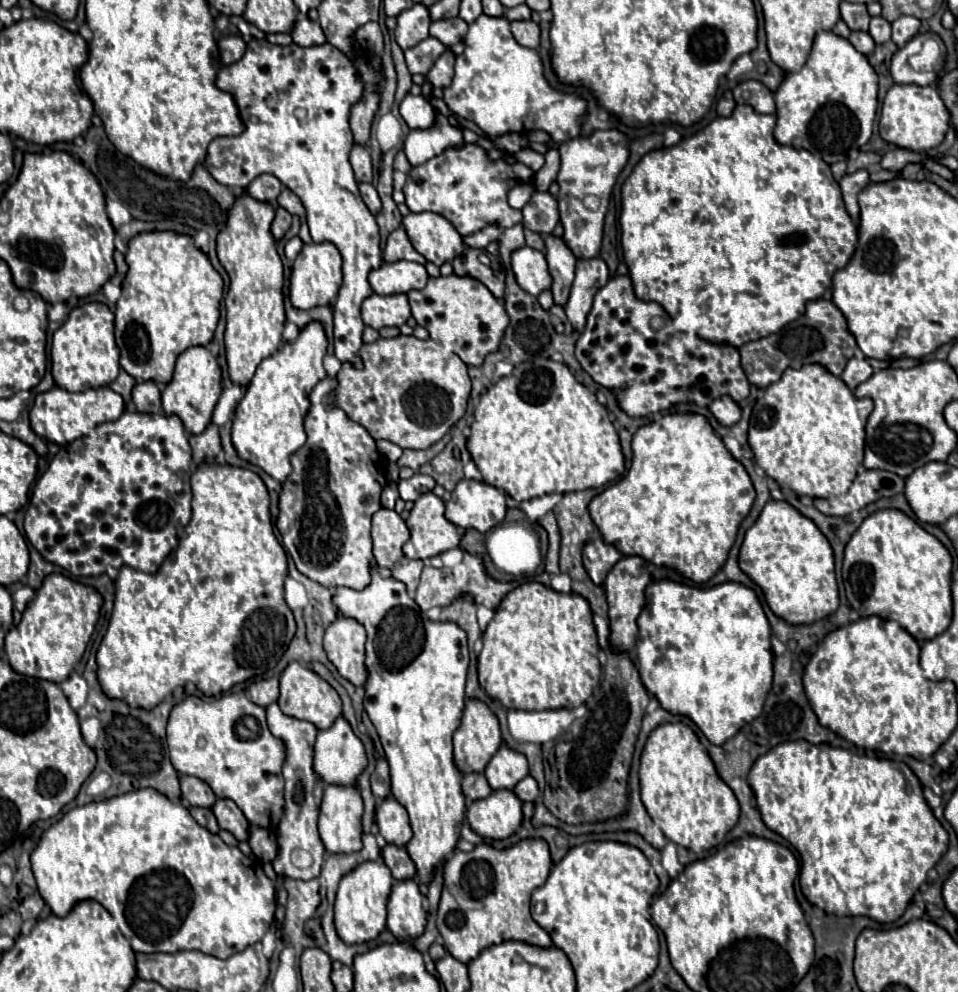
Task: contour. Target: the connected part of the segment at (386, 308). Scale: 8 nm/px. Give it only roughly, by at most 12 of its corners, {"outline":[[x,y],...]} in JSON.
{"outline":[[373,293],[363,301],[365,325],[401,327],[411,317],[407,295]]}

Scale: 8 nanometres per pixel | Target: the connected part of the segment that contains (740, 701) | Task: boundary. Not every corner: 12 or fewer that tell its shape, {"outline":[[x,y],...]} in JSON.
{"outline":[[731,581],[647,585],[637,669],[725,743],[771,691],[771,627]]}

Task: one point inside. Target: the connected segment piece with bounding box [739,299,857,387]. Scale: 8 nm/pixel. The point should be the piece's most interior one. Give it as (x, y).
(820, 335)

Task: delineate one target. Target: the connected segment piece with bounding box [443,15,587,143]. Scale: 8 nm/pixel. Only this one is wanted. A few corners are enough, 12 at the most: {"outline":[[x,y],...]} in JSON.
{"outline":[[505,17],[469,25],[443,101],[491,137],[577,137],[557,91]]}

